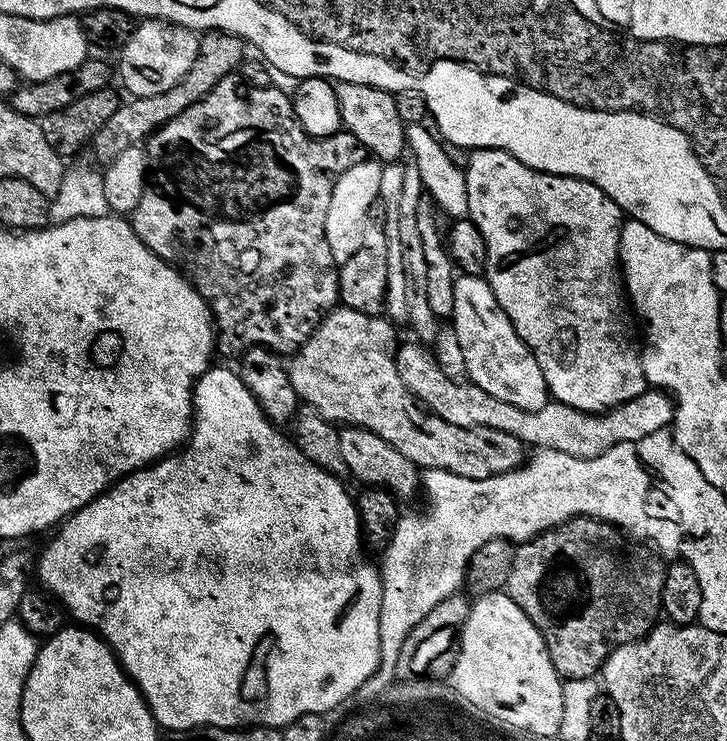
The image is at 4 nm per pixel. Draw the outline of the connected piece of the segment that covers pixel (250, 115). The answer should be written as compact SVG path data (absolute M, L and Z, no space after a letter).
M239 75L227 76L222 78L222 82L218 82L218 86L214 86L214 90L210 90L210 94L206 94L201 100L194 102L194 106L190 106L182 114L163 124L157 132L153 132L146 141L146 151L157 188L145 187L144 196L130 213L132 229L142 238L144 244L166 262L175 262L183 266L192 282L210 301L210 307L218 317L219 331L220 328L224 331L221 336L219 333L215 337L214 344L215 347L220 347L224 356L235 357L243 353L246 346L263 346L277 354L295 354L314 334L324 317L337 307L341 299L338 257L332 252L326 236L327 211L330 207L332 187L338 175L335 148L330 142L308 136L296 120L291 95L276 87L253 87L248 80Z

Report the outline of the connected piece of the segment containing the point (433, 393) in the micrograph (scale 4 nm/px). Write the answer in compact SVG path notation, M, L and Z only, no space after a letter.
M413 343L399 349L396 364L400 367L400 376L408 391L425 409L454 422L456 426L486 426L494 430L506 430L506 434L514 434L514 438L533 449L554 448L576 458L589 460L606 454L606 450L622 442L638 444L655 437L663 433L660 431L674 420L674 408L669 395L656 388L650 388L638 398L619 404L617 408L609 408L607 412L584 412L581 408L560 401L549 402L541 408L526 408L513 404L511 399L503 395L495 396L476 384L452 380L440 369L435 359L430 358L427 347Z

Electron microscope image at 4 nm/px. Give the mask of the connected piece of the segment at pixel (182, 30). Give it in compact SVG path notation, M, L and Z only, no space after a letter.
M141 19L119 49L118 80L124 83L129 97L162 96L190 70L194 58L198 58L199 45L200 36L191 28L169 20Z

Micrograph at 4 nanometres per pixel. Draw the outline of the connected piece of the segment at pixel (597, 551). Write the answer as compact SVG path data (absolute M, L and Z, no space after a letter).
M573 516L555 528L541 532L533 540L515 545L516 553L506 589L508 597L522 609L526 618L530 618L530 622L534 622L538 634L542 634L554 670L564 680L595 677L613 650L641 640L661 619L665 561L660 561L651 547L643 548L640 545L643 543L624 540L623 535L625 533L608 520Z

